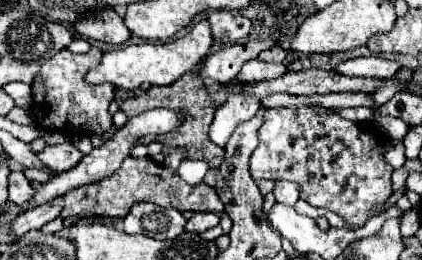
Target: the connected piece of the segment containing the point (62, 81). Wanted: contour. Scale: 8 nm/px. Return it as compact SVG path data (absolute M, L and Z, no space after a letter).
M92 46L86 54L72 54L70 50L60 50L52 60L42 64L38 76L32 82L32 112L38 116L40 128L52 130L74 130L74 132L92 132L96 136L108 132L112 128L112 116L108 114L108 106L114 100L114 86L102 84L92 86L84 82L84 74L98 64L102 52Z

